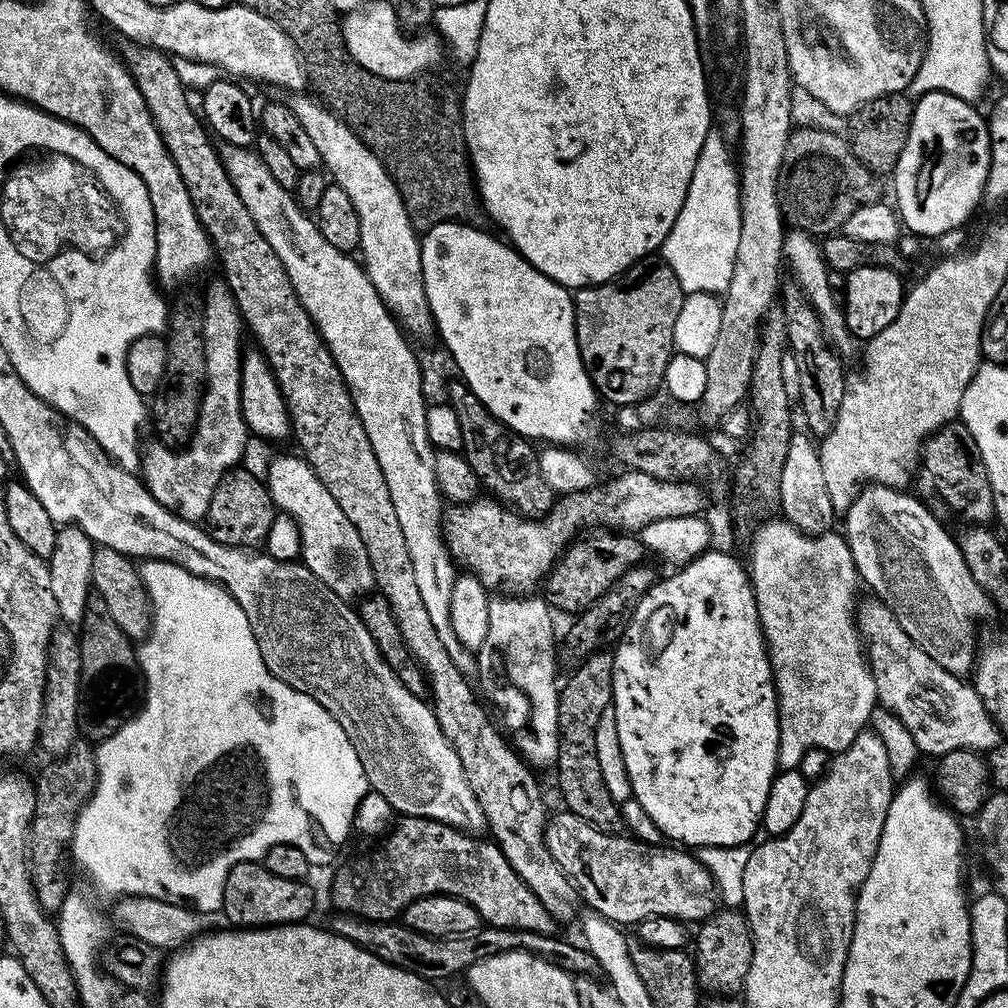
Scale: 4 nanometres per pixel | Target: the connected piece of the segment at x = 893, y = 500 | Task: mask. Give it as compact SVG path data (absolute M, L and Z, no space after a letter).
M869 483L861 487L843 520L842 532L852 551L859 579L872 587L871 595L892 611L902 630L906 630L912 641L926 650L938 666L950 670L955 676L967 677L973 671L978 651L976 624L972 620L984 620L993 615L994 605L974 580L974 574L970 574L957 537L953 533L951 536L940 525L939 518L922 501L886 484Z

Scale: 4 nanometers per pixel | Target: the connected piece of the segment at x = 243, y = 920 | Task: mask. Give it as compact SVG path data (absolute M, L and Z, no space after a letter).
M247 860L234 866L226 878L222 894L222 916L229 920L229 925L237 928L272 928L276 924L307 921L316 904L316 892L310 885L303 880L278 878L278 874L270 874L263 863Z

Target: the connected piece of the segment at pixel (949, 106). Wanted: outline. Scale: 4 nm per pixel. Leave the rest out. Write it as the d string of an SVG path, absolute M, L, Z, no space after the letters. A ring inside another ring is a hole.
M925 92L923 96L915 101L912 109L912 121L910 122L910 134L906 138L906 146L902 150L902 158L898 158L898 166L894 173L896 179L896 200L894 207L902 221L903 227L909 232L915 232L921 238L927 236L944 236L947 232L952 232L955 228L960 228L972 216L972 211L979 204L982 204L984 187L986 186L987 172L990 170L991 160L991 138L988 133L988 121L985 113L976 109L975 103L963 100L957 96L951 96L945 92Z

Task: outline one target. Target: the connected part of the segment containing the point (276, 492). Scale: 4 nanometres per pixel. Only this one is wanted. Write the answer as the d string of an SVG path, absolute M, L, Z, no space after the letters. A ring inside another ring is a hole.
M295 455L278 457L268 468L266 483L273 504L283 515L291 516L298 526L302 563L343 600L352 602L369 595L376 588L376 579L362 534L358 534L354 522L342 514L342 506L334 502L334 494L322 486L318 474L314 474L303 455Z

